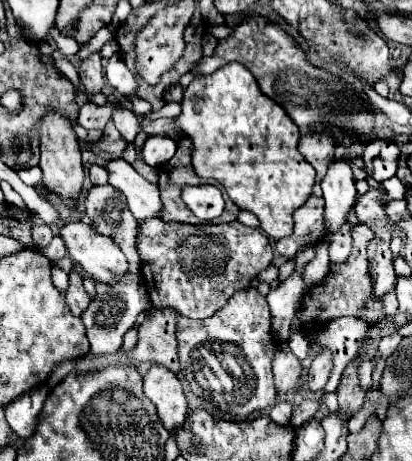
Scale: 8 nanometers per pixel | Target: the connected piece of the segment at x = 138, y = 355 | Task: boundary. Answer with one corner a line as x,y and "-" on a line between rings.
151,309
149,315
145,317
143,323
139,323
137,331
139,331
139,341
137,341
137,347
131,351
131,353
113,353
113,355
101,355
101,357
85,357
77,363
77,371
79,373
87,373
87,371
93,371
93,369
101,369
105,367
107,363
135,363
135,365
141,365
145,361
151,361
151,363
159,363
159,365
165,365
167,369
171,369
173,373
179,371
179,357
177,357
177,341
175,341
175,331
177,331
177,319
181,315
177,315
177,311
173,309

